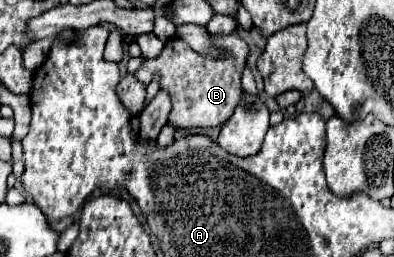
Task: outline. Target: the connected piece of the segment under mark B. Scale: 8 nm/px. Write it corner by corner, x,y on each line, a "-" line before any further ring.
236,30
230,34
214,34
212,42
214,46
222,48
224,56
202,56
194,52
186,42
180,42
180,38
174,38
164,46
162,54
156,60
146,60
136,72
136,78
146,84
152,80
154,72
160,72
160,88
168,90
172,98
172,112
168,124
176,128
220,126
232,116
232,110
238,106
242,98
240,78
248,62
248,44

